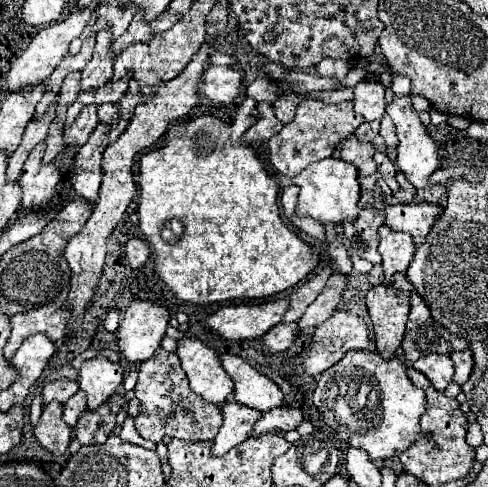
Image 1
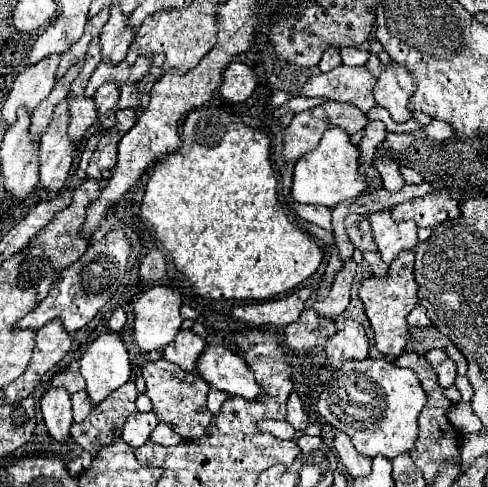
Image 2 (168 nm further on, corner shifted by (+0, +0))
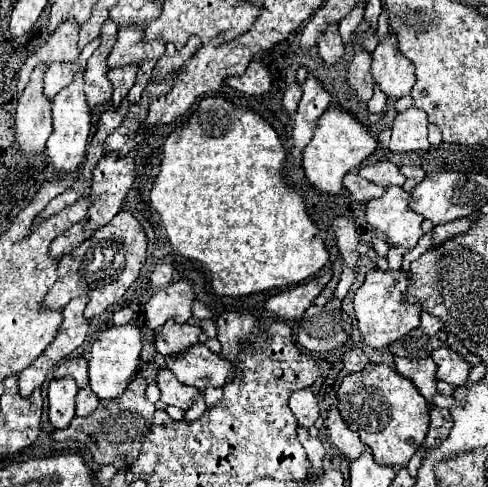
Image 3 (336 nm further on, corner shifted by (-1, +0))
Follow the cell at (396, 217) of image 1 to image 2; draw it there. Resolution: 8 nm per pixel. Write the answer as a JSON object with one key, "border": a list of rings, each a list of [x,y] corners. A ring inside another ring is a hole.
{"border":[[[448,190],[432,192],[424,198],[416,198],[412,202],[402,202],[392,208],[392,218],[396,222],[412,220],[418,228],[434,228],[448,218],[456,218],[460,208]]]}

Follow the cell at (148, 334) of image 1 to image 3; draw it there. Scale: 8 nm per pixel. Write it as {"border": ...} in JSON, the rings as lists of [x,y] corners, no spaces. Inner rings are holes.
{"border":[[[179,280],[179,282],[171,282],[167,284],[167,288],[159,290],[147,304],[145,304],[145,318],[147,318],[147,324],[151,330],[157,330],[161,328],[169,318],[177,320],[177,322],[187,322],[193,312],[191,312],[191,306],[193,306],[193,300],[195,300],[195,290],[193,290],[193,284],[189,280]]]}

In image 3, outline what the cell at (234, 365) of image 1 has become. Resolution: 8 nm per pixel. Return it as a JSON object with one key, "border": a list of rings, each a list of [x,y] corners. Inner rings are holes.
{"border":[[[193,344],[175,356],[165,356],[165,368],[169,368],[181,384],[197,390],[225,386],[225,382],[233,378],[233,366],[219,354],[213,354],[205,344]]]}

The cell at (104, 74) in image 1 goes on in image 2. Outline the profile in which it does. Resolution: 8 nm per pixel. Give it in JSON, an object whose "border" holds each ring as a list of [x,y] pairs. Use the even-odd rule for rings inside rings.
{"border":[[[116,6],[110,8],[110,18],[104,24],[104,30],[100,34],[102,62],[120,64],[124,60],[126,50],[128,50],[128,46],[132,44],[132,40],[136,36],[136,32],[128,32],[128,28],[124,28],[126,20],[128,20],[128,16],[124,16],[120,12],[120,8],[116,8]]]}

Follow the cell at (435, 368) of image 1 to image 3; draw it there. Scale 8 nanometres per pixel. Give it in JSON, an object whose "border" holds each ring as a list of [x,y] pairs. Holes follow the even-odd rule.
{"border":[[[449,346],[435,350],[431,356],[437,364],[437,378],[439,380],[445,380],[451,386],[461,386],[467,382],[471,364],[467,360],[463,360],[457,352],[453,352]]]}

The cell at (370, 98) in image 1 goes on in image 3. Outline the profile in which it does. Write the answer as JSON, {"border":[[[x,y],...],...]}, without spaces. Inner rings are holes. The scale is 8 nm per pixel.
{"border":[[[367,50],[355,54],[347,70],[347,82],[361,102],[369,102],[369,98],[373,96],[373,76],[371,76],[371,54]]]}

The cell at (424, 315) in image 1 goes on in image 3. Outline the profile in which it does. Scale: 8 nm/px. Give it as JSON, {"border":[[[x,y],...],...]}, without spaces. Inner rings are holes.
{"border":[[[423,312],[423,314],[421,314],[421,326],[419,326],[419,328],[421,328],[425,334],[435,336],[435,334],[443,328],[443,322],[441,322],[439,318],[435,318],[435,316]]]}

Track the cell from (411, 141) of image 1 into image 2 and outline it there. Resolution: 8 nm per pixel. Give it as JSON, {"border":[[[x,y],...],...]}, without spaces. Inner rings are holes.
{"border":[[[384,66],[374,86],[376,104],[384,106],[396,124],[404,124],[412,118],[412,112],[408,110],[408,98],[412,96],[412,88],[414,80],[404,70],[404,66]]]}

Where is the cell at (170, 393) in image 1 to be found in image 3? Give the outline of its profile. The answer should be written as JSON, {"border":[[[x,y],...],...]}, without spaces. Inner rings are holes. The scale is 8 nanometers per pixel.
{"border":[[[159,370],[157,386],[161,390],[161,400],[165,404],[177,406],[181,410],[189,410],[193,406],[193,402],[199,398],[197,388],[189,388],[185,384],[181,384],[169,370]]]}

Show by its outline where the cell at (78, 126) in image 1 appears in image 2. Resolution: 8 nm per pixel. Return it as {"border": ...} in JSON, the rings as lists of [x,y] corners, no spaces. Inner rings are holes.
{"border":[[[104,84],[96,96],[94,96],[94,102],[96,102],[96,108],[98,108],[98,126],[100,130],[108,130],[112,124],[114,124],[114,114],[116,114],[116,102],[118,102],[118,96],[120,96],[120,88],[116,84]]]}

